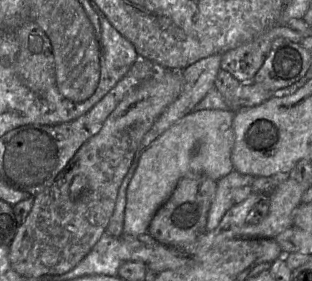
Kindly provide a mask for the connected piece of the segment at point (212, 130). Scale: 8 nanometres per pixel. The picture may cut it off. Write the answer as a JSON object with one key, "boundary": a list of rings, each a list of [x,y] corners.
{"boundary":[[[231,110],[192,111],[172,124],[149,145],[140,156],[126,188],[123,235],[146,233],[154,214],[171,197],[183,177],[205,175],[218,182],[234,169],[231,160],[234,116],[235,113]]]}

